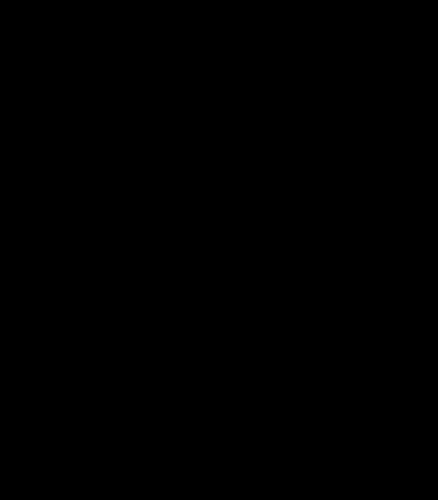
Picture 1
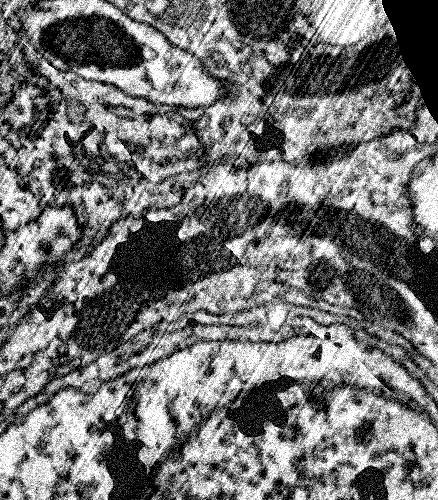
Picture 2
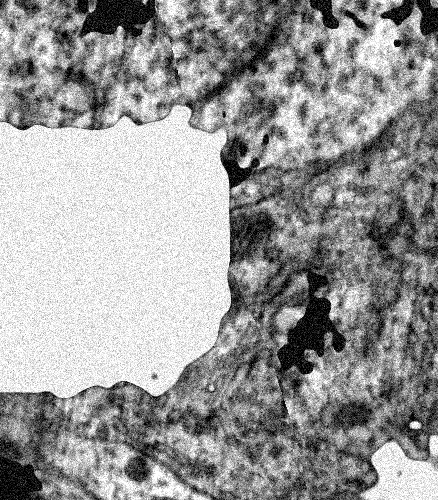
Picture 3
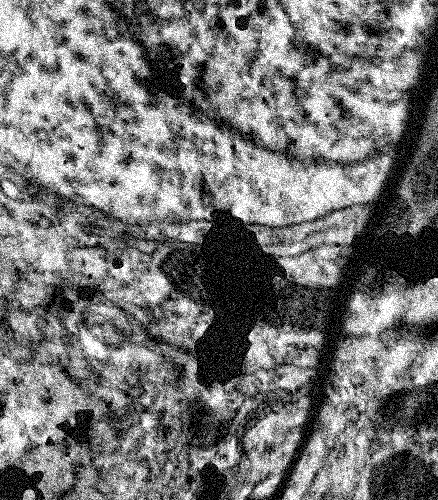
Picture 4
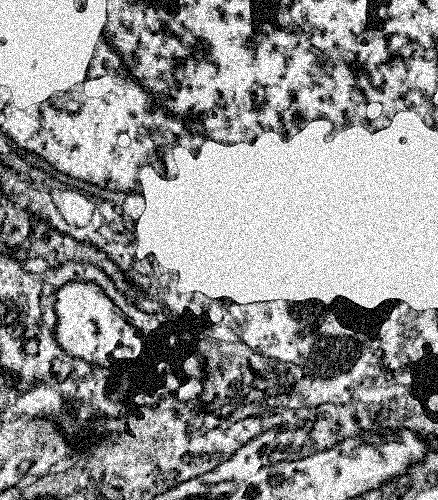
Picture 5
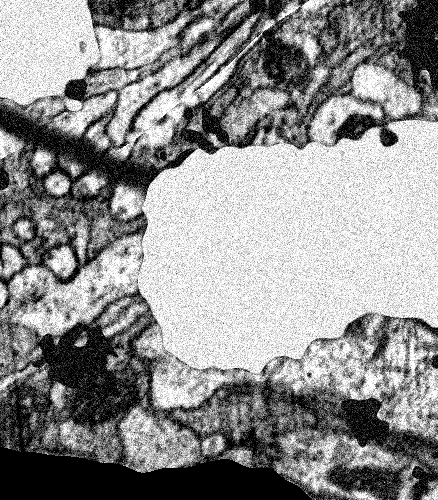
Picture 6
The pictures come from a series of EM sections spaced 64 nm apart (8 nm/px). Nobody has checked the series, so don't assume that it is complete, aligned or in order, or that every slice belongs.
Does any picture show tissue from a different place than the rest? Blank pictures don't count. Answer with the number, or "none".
6

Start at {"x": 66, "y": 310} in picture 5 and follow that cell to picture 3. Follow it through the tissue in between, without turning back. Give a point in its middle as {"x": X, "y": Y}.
{"x": 295, "y": 314}

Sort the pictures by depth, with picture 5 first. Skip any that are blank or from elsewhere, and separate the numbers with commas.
5, 3, 2, 4

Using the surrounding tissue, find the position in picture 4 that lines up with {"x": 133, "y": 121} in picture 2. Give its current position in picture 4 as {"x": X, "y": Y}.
{"x": 287, "y": 427}

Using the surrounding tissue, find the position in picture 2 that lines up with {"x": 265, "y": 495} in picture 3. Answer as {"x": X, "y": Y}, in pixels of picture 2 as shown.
{"x": 54, "y": 113}

